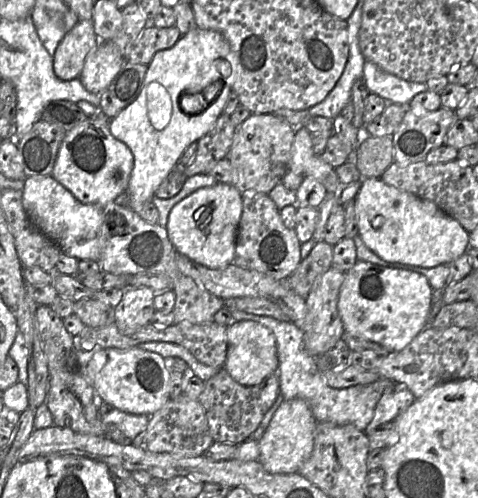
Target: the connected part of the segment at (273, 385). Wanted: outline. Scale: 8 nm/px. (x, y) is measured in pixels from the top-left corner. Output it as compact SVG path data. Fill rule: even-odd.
M222 368L215 376L205 382L204 391L198 400L205 412L214 442L239 445L255 432L279 394L280 378L278 371L258 385L244 386L236 382L226 369Z

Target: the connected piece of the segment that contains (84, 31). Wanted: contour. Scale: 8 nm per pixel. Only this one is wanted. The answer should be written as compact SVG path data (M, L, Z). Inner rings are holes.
M80 20L64 36L53 56L54 73L60 80L70 81L80 76L88 55L99 44L93 20Z

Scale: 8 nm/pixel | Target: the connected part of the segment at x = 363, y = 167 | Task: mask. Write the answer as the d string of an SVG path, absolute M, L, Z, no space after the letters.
M393 136L371 137L356 151L356 167L362 178L381 178L393 162Z

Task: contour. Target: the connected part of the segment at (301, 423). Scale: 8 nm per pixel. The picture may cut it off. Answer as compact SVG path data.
M284 400L258 441L260 454L257 460L272 474L297 473L313 451L316 426L317 421L312 410L304 400Z

